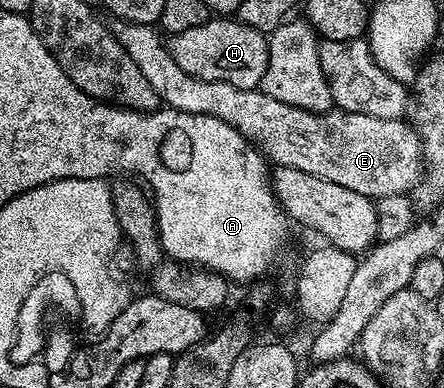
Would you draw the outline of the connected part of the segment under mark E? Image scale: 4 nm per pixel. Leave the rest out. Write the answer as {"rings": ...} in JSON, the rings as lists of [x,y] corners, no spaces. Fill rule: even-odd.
{"rings":[[[116,20],[111,29],[167,107],[222,118],[251,140],[273,165],[306,170],[306,174],[314,174],[314,178],[338,182],[338,186],[346,186],[346,190],[358,190],[358,194],[373,198],[408,194],[421,182],[426,160],[422,155],[420,137],[413,125],[404,124],[403,119],[374,118],[374,114],[339,110],[321,114],[284,104],[255,88],[202,80],[199,76],[186,74],[186,70],[174,62],[165,41],[160,41],[161,33],[153,25]]]}

